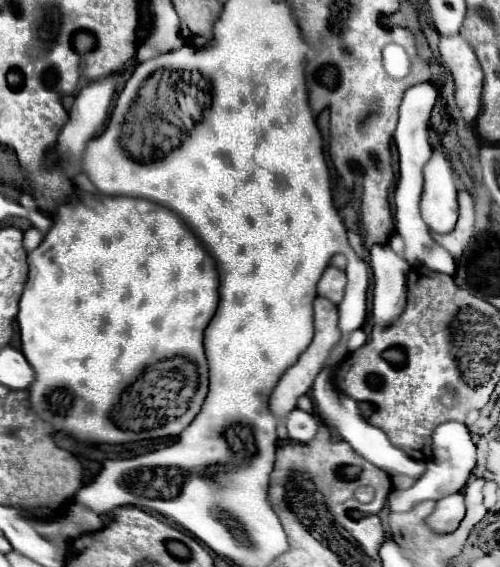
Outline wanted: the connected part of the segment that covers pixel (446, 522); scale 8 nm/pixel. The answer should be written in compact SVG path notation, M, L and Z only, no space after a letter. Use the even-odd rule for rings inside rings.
M454 493L436 503L432 515L426 517L426 525L434 533L452 533L454 529L458 529L462 517L464 517L464 495Z

